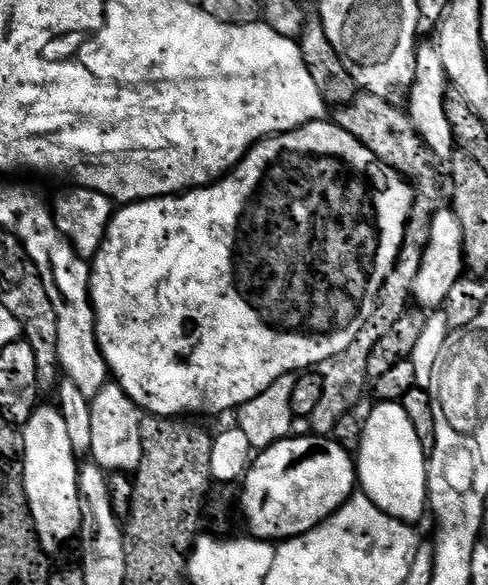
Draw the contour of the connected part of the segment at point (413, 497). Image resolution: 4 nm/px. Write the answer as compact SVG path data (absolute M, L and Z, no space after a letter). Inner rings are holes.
M377 402L370 410L369 417L364 417L362 427L361 448L355 453L355 467L360 491L379 510L391 514L391 518L403 520L407 524L416 525L421 515L426 515L429 503L429 465L427 449L419 442L419 434L415 434L415 426L411 426L411 418L407 418L407 410L403 410L400 402Z

